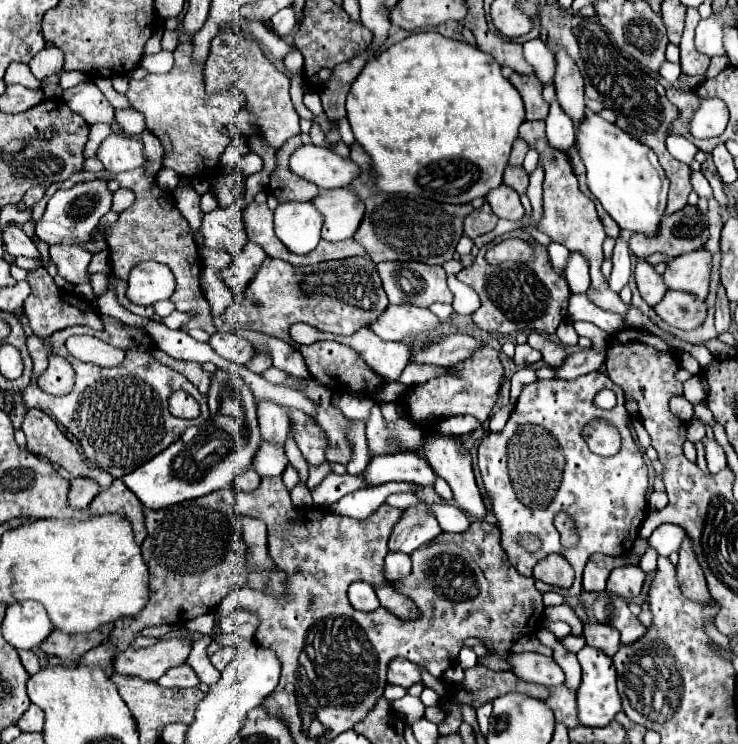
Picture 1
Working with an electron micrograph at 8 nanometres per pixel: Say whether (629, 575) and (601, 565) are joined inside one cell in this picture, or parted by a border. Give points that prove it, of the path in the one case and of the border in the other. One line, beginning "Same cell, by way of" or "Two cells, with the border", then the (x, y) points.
Two cells, with the border (605, 591), (607, 586), (607, 577), (610, 576), (612, 570), (614, 570), (614, 568), (619, 568), (622, 566), (632, 564)

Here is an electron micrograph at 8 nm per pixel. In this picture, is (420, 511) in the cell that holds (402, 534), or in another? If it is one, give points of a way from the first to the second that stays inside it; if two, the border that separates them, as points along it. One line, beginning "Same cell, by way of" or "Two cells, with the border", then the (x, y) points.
Same cell, by way of (409, 523)

